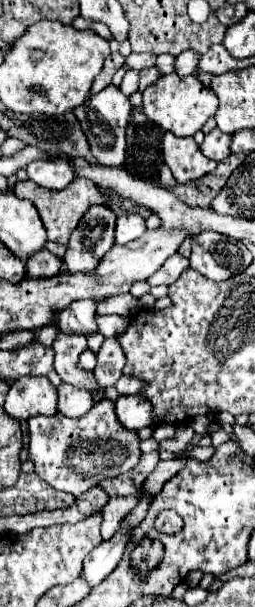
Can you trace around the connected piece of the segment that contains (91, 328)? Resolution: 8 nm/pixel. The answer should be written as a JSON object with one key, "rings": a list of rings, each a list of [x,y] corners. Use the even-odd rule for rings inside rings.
{"rings":[[[78,300],[60,312],[56,324],[66,334],[88,336],[92,332],[98,332],[94,316],[96,316],[96,302],[94,300]]]}

